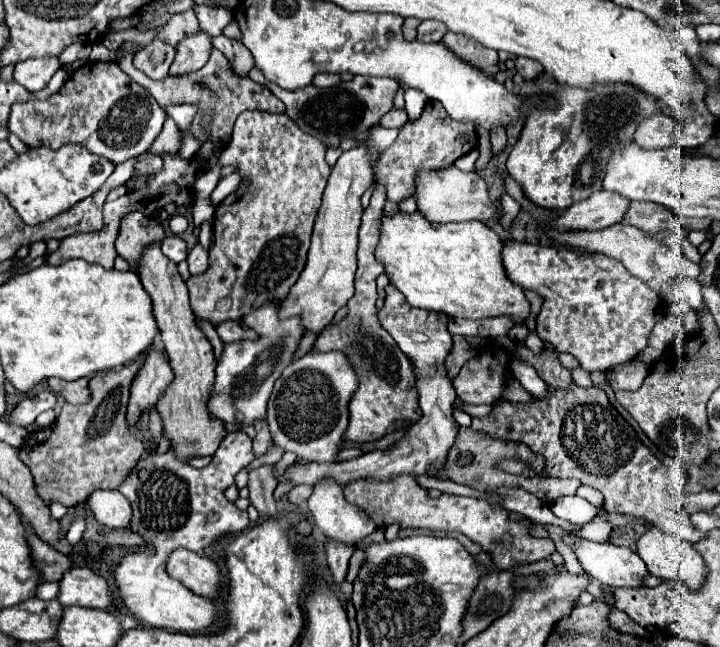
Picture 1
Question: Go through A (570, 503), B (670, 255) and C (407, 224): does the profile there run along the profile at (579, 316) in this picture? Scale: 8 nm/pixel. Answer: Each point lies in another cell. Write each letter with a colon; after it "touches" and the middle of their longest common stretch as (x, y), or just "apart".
A: apart
B: touches (617, 261)
C: touches (505, 269)

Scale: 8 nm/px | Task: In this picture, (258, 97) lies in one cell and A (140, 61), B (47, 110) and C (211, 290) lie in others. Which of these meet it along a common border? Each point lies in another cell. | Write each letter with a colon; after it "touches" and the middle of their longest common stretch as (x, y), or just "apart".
A: touches (145, 73)
B: touches (140, 85)
C: touches (242, 113)

